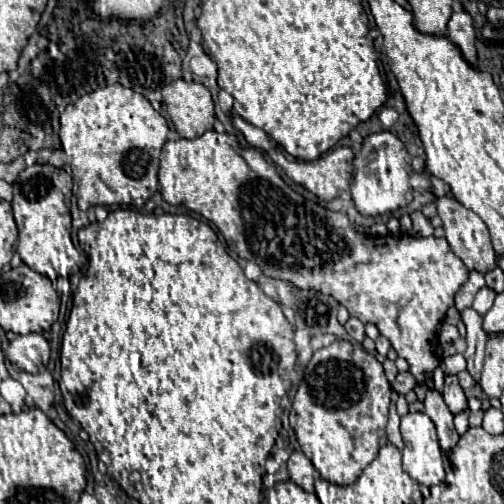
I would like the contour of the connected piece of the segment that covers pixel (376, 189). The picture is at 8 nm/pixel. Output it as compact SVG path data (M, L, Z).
M377 132L363 140L359 154L353 162L353 182L351 182L351 196L355 208L363 216L379 216L387 212L395 212L407 206L413 200L413 190L409 184L409 164L407 164L407 150L403 142L391 132Z

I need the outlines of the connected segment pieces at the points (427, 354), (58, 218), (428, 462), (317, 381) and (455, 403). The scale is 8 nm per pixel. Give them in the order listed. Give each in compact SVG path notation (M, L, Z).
M209 130L193 140L169 140L161 150L159 186L165 202L185 206L213 222L225 236L229 248L241 258L257 262L269 278L289 280L297 288L311 288L329 294L363 324L375 324L395 352L409 362L409 372L415 376L417 384L423 386L427 378L433 376L433 370L439 364L439 358L435 356L437 326L453 306L455 292L469 278L469 270L451 252L445 238L419 238L409 234L385 238L361 236L345 214L331 212L317 202L305 200L283 182L275 166L267 162L257 148L241 148L237 136L229 132L219 134Z
M33 164L25 168L13 182L13 216L18 228L17 252L21 260L35 272L45 274L51 282L75 274L81 263L87 261L84 254L73 245L71 234L72 219L69 199L72 195L71 176L67 182L67 172L49 164Z
M415 412L415 414L407 414L401 418L401 434L403 434L403 470L417 480L419 484L425 486L435 486L439 482L443 482L445 478L445 462L443 462L443 454L439 450L439 442L437 442L437 434L435 434L435 424L431 422L431 418L427 418L427 414L423 412Z
M335 340L331 346L313 354L295 394L289 422L303 454L325 480L333 484L355 482L363 468L367 468L377 456L377 428L379 448L387 444L385 424L389 396L391 384L385 378L383 364L365 348L349 340Z
M445 376L445 390L443 390L443 400L449 406L453 414L465 412L467 410L467 398L459 386L457 376Z

